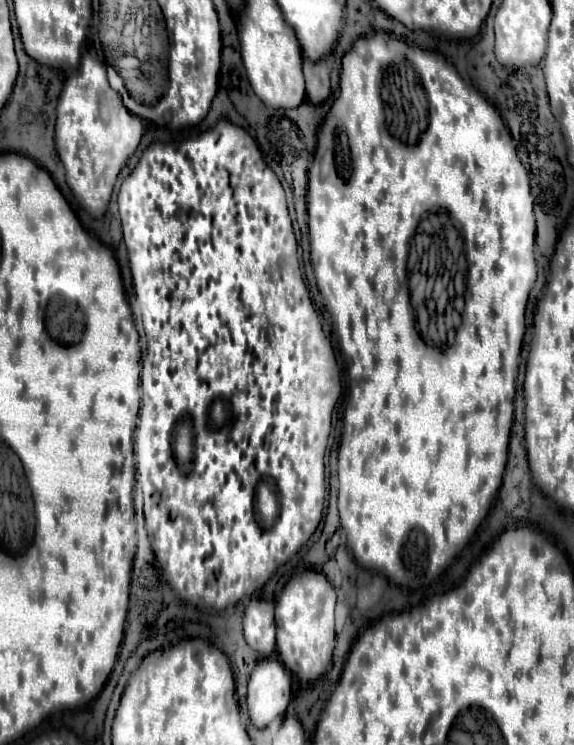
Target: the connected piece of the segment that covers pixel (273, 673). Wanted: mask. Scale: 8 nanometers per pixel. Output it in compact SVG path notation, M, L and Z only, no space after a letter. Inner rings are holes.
M261 659L251 673L247 705L251 723L265 729L271 721L281 719L291 699L291 675L277 659Z

